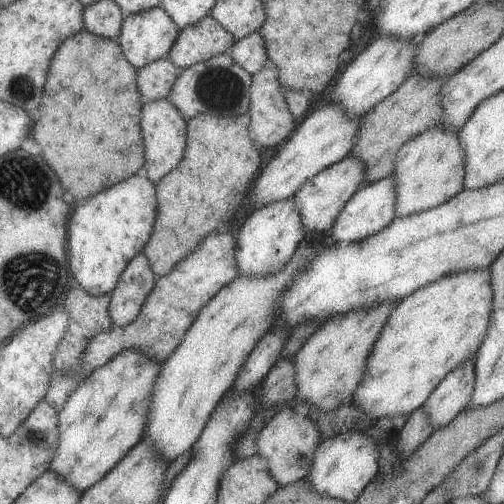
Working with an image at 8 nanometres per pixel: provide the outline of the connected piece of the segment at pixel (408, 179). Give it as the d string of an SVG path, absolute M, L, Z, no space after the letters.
M441 124L426 130L406 142L394 158L394 186L396 186L396 216L420 213L454 198L464 187L464 152L457 132L446 130Z

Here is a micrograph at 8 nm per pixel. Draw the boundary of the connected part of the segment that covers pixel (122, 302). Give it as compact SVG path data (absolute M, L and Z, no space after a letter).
M138 252L122 270L114 290L109 293L110 318L117 326L127 326L138 318L150 290L154 288L157 277L150 268L150 262L143 252Z

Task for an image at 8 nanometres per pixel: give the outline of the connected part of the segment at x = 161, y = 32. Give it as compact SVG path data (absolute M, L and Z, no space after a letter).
M155 7L151 10L124 16L120 35L116 41L122 52L124 52L124 56L138 70L146 66L146 64L151 64L154 60L163 59L168 52L170 53L170 48L176 42L179 33L180 29L165 10L162 7Z

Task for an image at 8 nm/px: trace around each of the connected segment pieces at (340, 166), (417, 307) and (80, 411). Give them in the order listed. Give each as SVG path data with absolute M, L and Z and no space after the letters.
M352 156L345 157L325 170L320 170L314 178L306 180L293 197L294 206L302 216L305 230L317 233L330 230L342 206L365 184L364 180L366 180L366 166L360 158L352 158Z
M490 267L454 272L396 304L370 350L364 378L351 403L368 418L407 415L424 405L440 382L464 360L478 355L492 308Z
M124 350L87 376L58 412L58 448L54 452L48 470L70 482L70 486L81 495L96 482L100 482L142 441L144 436L142 432L146 430L146 412L150 408L152 388L154 380L160 374L160 368L162 368L160 362L146 358L146 354L142 354L140 350Z

